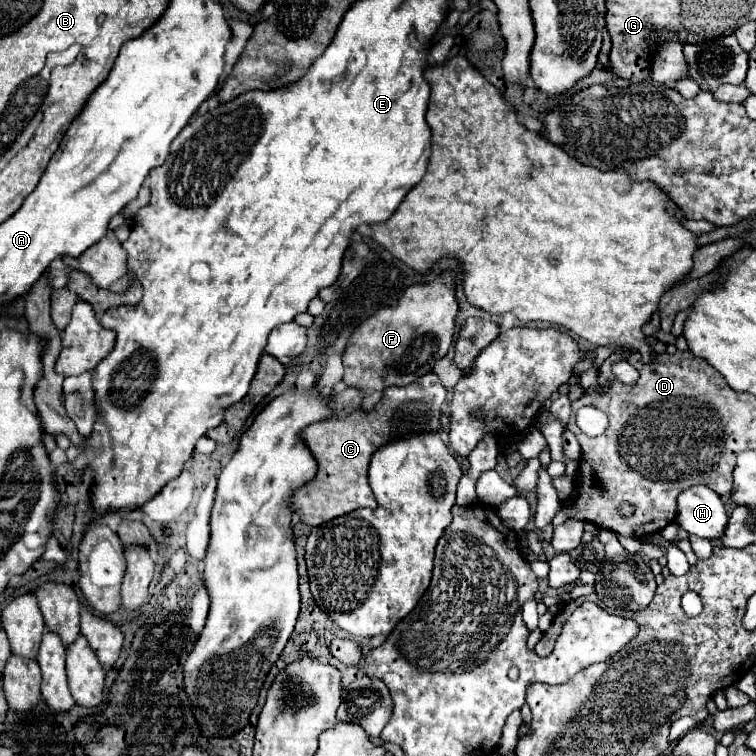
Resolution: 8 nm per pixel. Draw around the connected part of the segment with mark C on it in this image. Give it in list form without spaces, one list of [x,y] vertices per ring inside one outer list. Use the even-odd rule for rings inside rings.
[[[435,373],[419,377],[411,387],[387,387],[383,399],[373,411],[363,411],[359,405],[359,389],[347,387],[335,397],[335,415],[303,429],[303,441],[317,459],[317,477],[299,487],[291,499],[293,511],[301,513],[301,521],[317,527],[333,517],[349,513],[351,509],[377,507],[373,491],[369,487],[369,461],[375,449],[407,439],[421,433],[437,433],[441,427],[441,409],[445,405],[445,389]],[[417,387],[417,389],[415,389]]]

